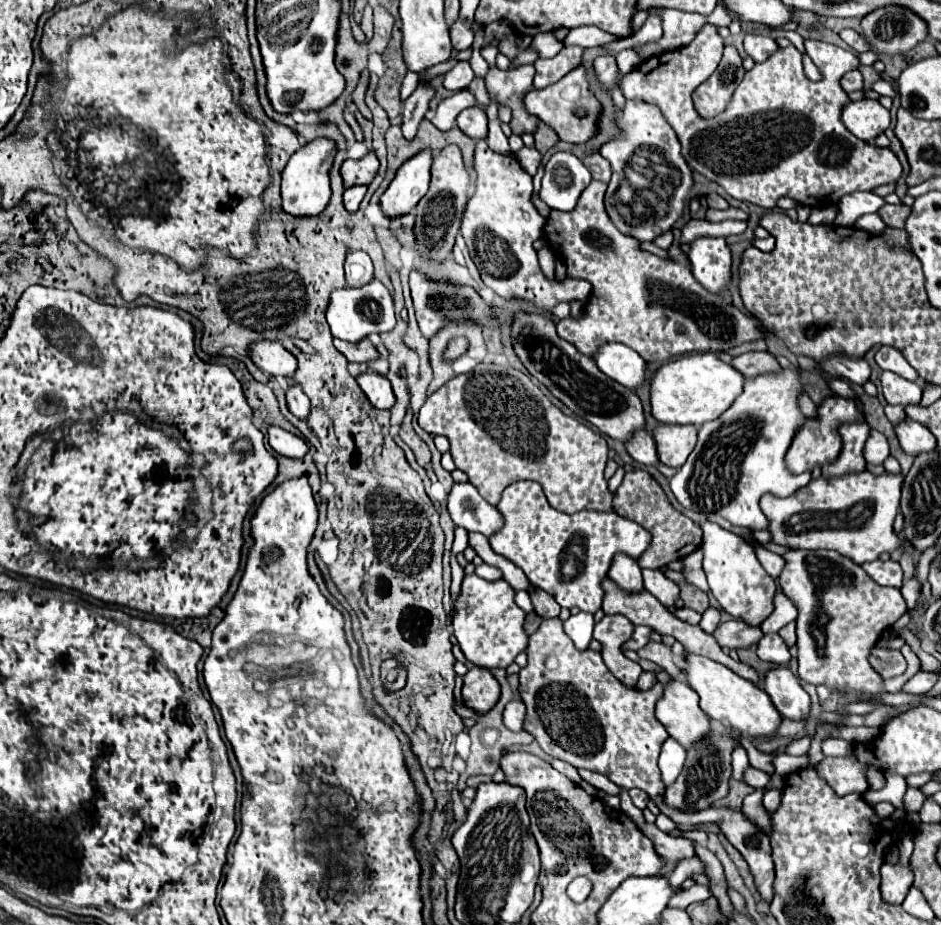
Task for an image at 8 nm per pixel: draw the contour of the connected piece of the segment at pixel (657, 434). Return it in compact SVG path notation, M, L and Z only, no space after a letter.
M659 425L653 431L661 463L679 469L697 443L697 427L693 425Z

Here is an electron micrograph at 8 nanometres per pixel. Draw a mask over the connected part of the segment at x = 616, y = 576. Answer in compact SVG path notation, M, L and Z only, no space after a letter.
M617 555L613 559L613 567L609 569L609 577L623 589L629 593L637 593L643 587L643 577L641 577L641 567L637 565L637 561L633 561L627 555Z

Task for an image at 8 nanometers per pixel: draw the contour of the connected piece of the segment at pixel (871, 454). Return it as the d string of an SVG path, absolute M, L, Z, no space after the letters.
M871 431L867 445L865 445L865 459L871 465L883 465L883 461L889 457L889 443L883 433Z

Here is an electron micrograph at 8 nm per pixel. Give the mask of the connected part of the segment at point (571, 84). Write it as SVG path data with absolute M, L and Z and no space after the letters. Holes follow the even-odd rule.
M581 65L570 71L569 75L565 75L561 81L549 85L545 89L529 91L527 107L529 107L529 113L537 115L541 121L551 125L561 141L569 141L569 143L583 143L595 135L595 123L597 123L597 115L601 109L599 101L589 93L586 70ZM577 109L583 109L585 115L579 117Z

